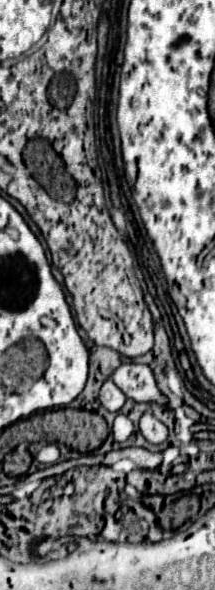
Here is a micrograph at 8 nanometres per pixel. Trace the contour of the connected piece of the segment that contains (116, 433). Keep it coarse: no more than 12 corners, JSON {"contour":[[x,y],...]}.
{"contour":[[117,415],[113,423],[113,439],[125,441],[135,431],[125,415]]}

